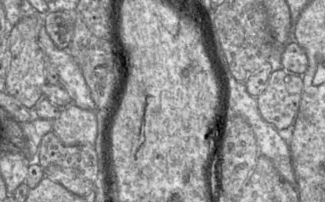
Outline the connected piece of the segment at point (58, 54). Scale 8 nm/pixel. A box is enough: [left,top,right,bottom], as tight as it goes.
[38,25,96,111]

